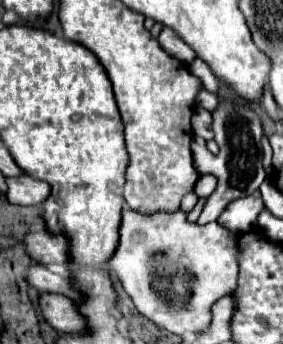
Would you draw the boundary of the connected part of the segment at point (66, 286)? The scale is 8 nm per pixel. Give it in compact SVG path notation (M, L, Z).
M35 264L31 270L27 270L27 280L31 282L33 288L37 288L39 292L55 292L55 294L65 294L75 302L81 302L85 296L79 294L79 290L75 290L71 286L69 278L57 276L53 272L49 272L45 266Z

